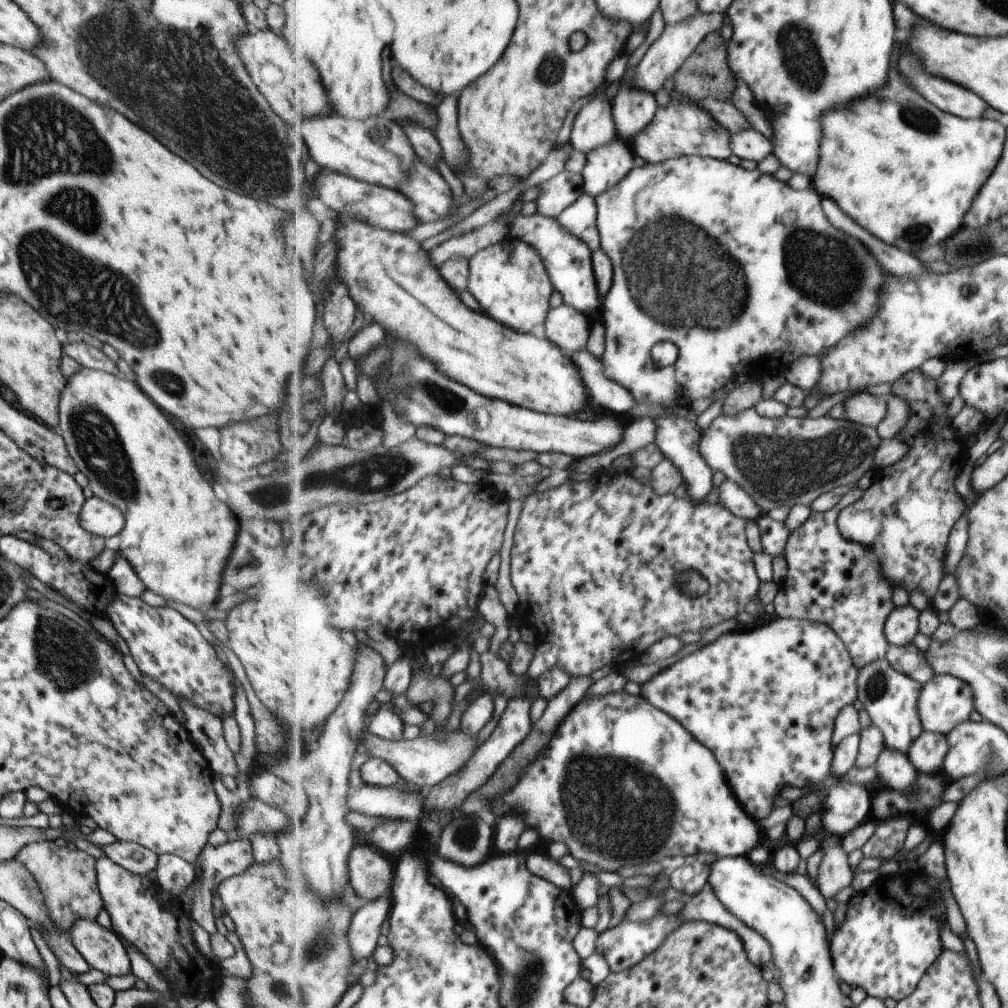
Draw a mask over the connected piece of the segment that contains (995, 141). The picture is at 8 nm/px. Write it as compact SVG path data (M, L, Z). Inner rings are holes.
M895 41L891 82L879 90L879 102L877 94L869 94L859 102L851 102L851 106L831 110L831 114L823 118L823 154L811 184L822 197L835 198L843 212L883 238L889 246L914 253L915 248L940 245L962 229L973 198L997 164L1005 128L993 120L961 119L940 110L899 74L899 58L900 44Z

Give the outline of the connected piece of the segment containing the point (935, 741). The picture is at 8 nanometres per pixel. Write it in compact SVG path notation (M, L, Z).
M924 731L907 754L921 774L945 774L945 758L949 752L949 740L943 734Z

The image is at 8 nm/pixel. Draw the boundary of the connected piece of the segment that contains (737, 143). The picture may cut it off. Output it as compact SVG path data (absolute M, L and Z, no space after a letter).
M747 128L731 136L731 152L739 159L750 159L761 162L774 153L774 142L761 132Z

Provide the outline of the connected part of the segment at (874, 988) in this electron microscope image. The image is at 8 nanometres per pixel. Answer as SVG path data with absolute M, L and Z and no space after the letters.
M896 872L882 876L871 888L852 897L848 902L846 917L841 926L834 928L832 936L832 954L834 955L834 968L837 971L837 978L853 988L862 988L867 996L882 999L892 998L895 1001L903 1001L911 997L911 994L918 990L922 979L926 977L930 967L942 957L944 952L941 942L941 932L947 922L947 908L941 896L939 880L925 874L925 880L933 890L931 896L915 896L907 889L907 883L915 878L915 872L905 874Z

